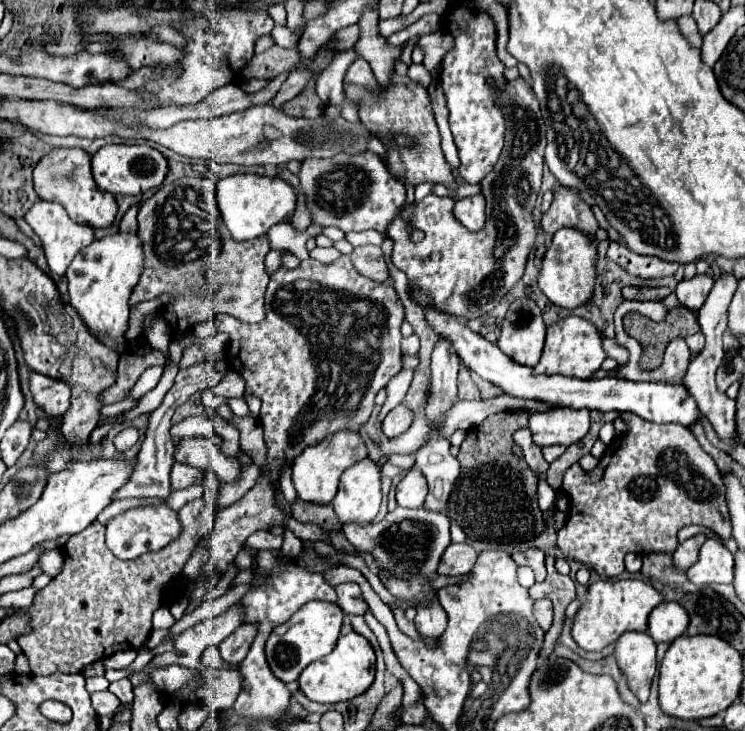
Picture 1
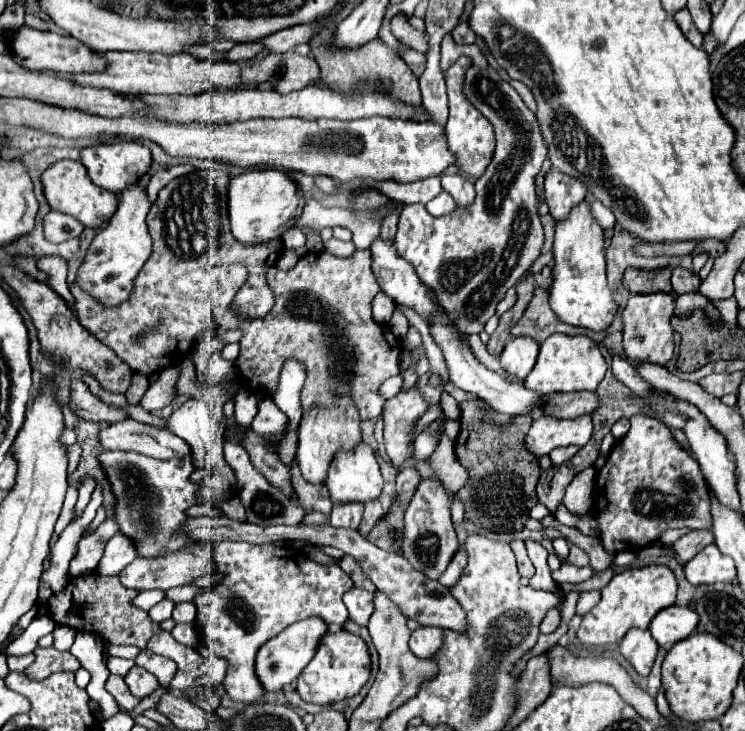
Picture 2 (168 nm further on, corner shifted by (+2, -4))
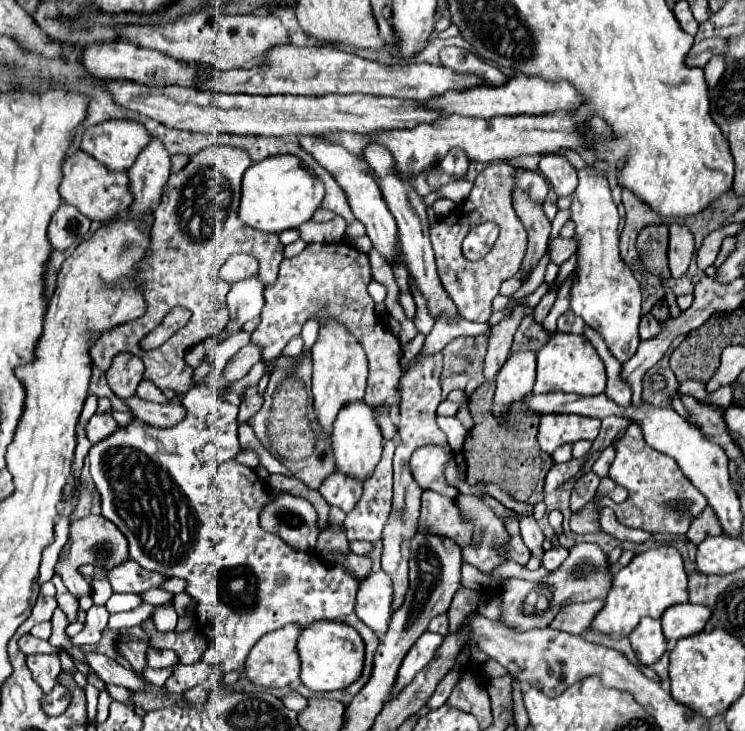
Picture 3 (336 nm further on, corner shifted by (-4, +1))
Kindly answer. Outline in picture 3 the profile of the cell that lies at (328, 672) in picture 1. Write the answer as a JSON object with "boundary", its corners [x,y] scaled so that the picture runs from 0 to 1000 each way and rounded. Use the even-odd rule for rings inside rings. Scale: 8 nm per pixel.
{"boundary":[[[424,848],[403,862],[400,870],[403,930],[421,947],[443,947],[464,941],[481,927],[489,911],[489,878],[483,867],[462,854],[446,848]]]}

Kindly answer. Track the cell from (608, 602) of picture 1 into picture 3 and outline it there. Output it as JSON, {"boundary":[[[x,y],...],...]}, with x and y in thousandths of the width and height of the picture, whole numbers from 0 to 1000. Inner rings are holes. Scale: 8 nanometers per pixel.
{"boundary":[[[902,747],[875,750],[851,761],[840,777],[832,777],[824,785],[824,802],[813,818],[811,832],[800,840],[795,856],[813,867],[843,870],[859,845],[886,845],[894,832],[915,824],[923,824],[923,793],[913,755]]]}

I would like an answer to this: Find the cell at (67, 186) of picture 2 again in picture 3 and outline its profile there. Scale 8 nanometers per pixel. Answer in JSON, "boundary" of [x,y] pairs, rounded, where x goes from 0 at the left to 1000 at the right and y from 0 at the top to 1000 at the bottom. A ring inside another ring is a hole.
{"boundary":[[[105,205],[86,219],[86,244],[81,252],[81,265],[89,279],[105,282],[110,293],[129,304],[145,304],[156,293],[164,293],[177,279],[174,246],[169,235],[150,235],[137,222],[123,216],[121,211]]]}

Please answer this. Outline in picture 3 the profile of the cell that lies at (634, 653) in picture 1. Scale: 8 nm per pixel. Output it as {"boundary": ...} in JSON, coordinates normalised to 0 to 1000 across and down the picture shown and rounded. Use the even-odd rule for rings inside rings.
{"boundary":[[[862,845],[854,862],[846,867],[846,878],[856,903],[867,911],[883,906],[894,892],[894,873],[889,867],[886,848],[878,845]]]}

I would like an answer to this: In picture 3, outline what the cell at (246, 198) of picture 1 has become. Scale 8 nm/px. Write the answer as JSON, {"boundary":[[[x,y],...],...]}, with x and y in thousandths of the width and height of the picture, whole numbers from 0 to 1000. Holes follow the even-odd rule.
{"boundary":[[[392,211],[362,213],[346,224],[338,224],[328,238],[322,298],[344,315],[376,320],[413,304],[419,293],[430,285],[432,271],[435,252],[408,222],[403,222]]]}

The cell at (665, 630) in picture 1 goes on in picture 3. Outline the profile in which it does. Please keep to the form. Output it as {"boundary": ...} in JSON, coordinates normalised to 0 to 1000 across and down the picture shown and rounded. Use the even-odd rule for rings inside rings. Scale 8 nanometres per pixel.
{"boundary":[[[907,826],[889,840],[889,859],[891,870],[897,876],[913,876],[929,867],[937,867],[945,862],[950,845],[953,845],[950,829],[937,826]]]}

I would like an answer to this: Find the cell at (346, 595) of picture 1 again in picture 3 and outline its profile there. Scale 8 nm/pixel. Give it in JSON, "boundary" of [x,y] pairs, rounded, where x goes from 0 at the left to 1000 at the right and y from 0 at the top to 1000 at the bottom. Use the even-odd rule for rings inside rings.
{"boundary":[[[507,780],[483,799],[475,837],[505,870],[513,870],[523,854],[523,829],[526,793],[523,785]]]}

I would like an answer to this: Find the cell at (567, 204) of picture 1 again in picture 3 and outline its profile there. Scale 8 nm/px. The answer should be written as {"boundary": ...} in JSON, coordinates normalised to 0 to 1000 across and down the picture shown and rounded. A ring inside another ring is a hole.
{"boundary":[[[730,211],[725,216],[722,230],[725,230],[728,241],[741,252],[741,257],[749,268],[762,268],[773,260],[776,241],[773,241],[773,233],[768,230],[768,224],[762,222],[760,213],[754,213],[754,211]]]}

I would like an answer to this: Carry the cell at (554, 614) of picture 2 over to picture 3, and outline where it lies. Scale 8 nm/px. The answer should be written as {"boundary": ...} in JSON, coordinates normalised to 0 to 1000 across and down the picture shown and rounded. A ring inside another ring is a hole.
{"boundary":[[[792,821],[792,824],[781,824],[781,826],[757,829],[749,837],[749,843],[741,848],[738,856],[744,856],[744,862],[781,867],[795,854],[797,843],[808,834],[808,829],[811,829],[811,821]]]}

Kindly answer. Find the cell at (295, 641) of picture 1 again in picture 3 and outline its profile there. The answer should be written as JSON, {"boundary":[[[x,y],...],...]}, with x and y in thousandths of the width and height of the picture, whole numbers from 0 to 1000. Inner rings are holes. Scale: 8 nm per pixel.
{"boundary":[[[379,856],[362,867],[354,867],[346,881],[336,889],[336,897],[328,908],[328,925],[346,938],[360,938],[360,941],[381,941],[392,930],[400,927],[403,911],[400,911],[400,892],[397,892],[397,876],[403,867],[403,856]]]}

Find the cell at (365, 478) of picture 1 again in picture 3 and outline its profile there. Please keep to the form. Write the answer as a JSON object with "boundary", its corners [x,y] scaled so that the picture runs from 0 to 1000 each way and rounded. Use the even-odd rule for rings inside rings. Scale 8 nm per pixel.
{"boundary":[[[478,547],[478,550],[467,550],[464,555],[456,558],[448,580],[446,580],[446,616],[451,624],[451,637],[454,643],[464,643],[464,648],[491,657],[510,624],[513,624],[513,591],[502,575],[502,561],[489,550],[489,547]]]}

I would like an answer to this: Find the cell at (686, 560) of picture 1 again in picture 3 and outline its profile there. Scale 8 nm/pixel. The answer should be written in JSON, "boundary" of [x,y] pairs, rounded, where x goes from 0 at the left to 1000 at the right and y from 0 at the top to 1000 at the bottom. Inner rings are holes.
{"boundary":[[[948,692],[942,703],[937,703],[937,709],[929,711],[921,728],[921,736],[932,744],[940,744],[948,733],[966,733],[966,731],[969,731],[969,722],[966,722],[964,706],[958,703],[958,698],[953,698],[953,692]]]}

